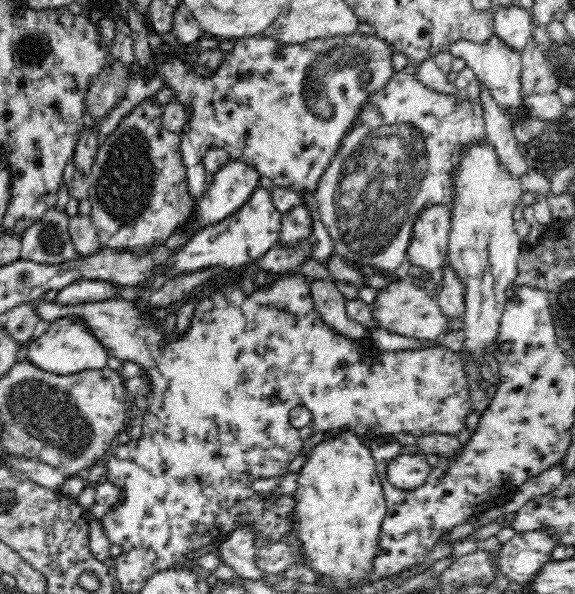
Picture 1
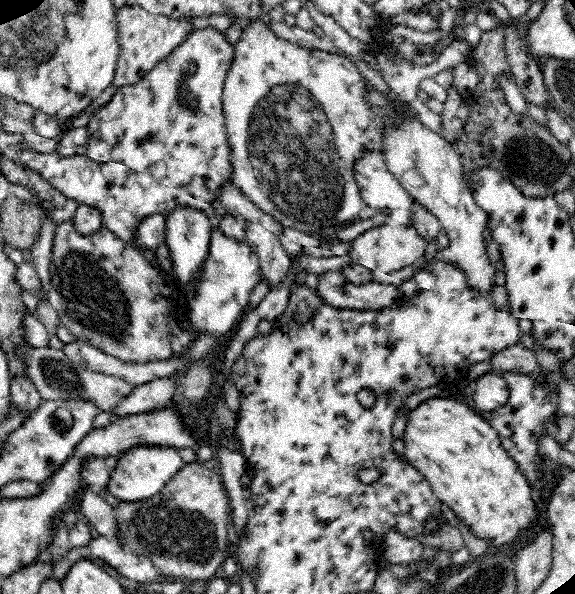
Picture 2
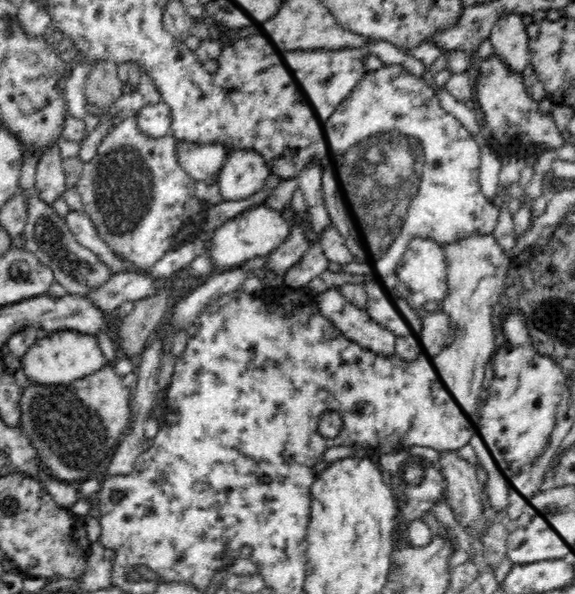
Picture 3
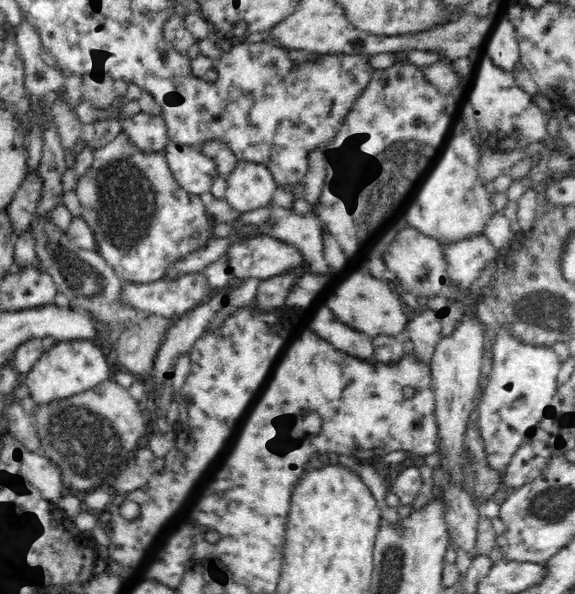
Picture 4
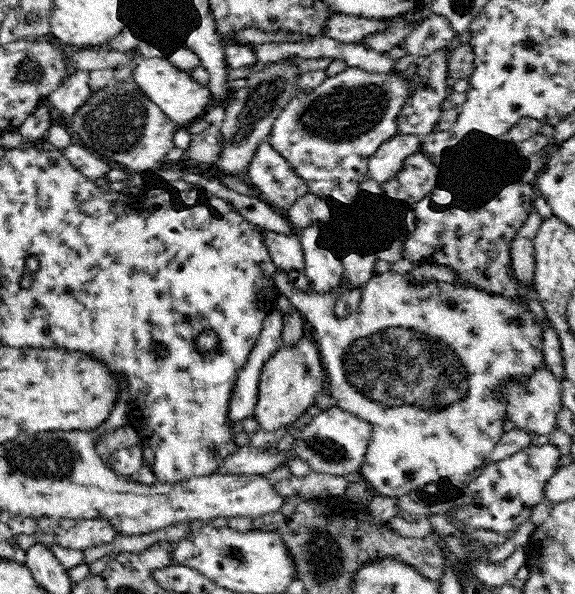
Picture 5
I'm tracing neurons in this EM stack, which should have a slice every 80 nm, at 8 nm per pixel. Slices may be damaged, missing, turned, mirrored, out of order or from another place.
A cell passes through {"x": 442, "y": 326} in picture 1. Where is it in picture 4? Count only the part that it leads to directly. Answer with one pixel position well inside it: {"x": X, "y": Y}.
{"x": 373, "y": 308}

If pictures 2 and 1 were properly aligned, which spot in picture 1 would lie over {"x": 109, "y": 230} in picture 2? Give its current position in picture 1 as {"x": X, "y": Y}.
{"x": 176, "y": 140}

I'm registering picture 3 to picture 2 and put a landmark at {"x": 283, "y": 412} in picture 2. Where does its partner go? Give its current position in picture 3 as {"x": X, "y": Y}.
{"x": 225, "y": 371}

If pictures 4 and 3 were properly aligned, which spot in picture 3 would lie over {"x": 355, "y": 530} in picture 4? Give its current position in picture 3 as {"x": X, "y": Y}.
{"x": 370, "y": 531}

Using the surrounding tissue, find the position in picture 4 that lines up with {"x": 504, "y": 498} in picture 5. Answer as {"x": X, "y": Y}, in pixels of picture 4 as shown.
{"x": 503, "y": 118}

